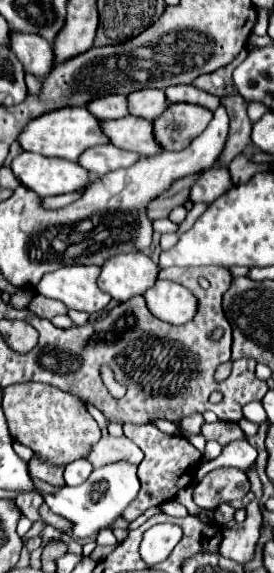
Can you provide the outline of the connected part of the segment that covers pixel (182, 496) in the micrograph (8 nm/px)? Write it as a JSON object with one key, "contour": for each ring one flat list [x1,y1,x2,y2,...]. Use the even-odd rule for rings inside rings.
{"contour":[[194,485,184,487,184,489,176,495,176,501,178,501,178,503,182,503,188,511,196,511,196,513,198,513,198,511,200,511,200,507,192,501,192,489,194,489]]}

